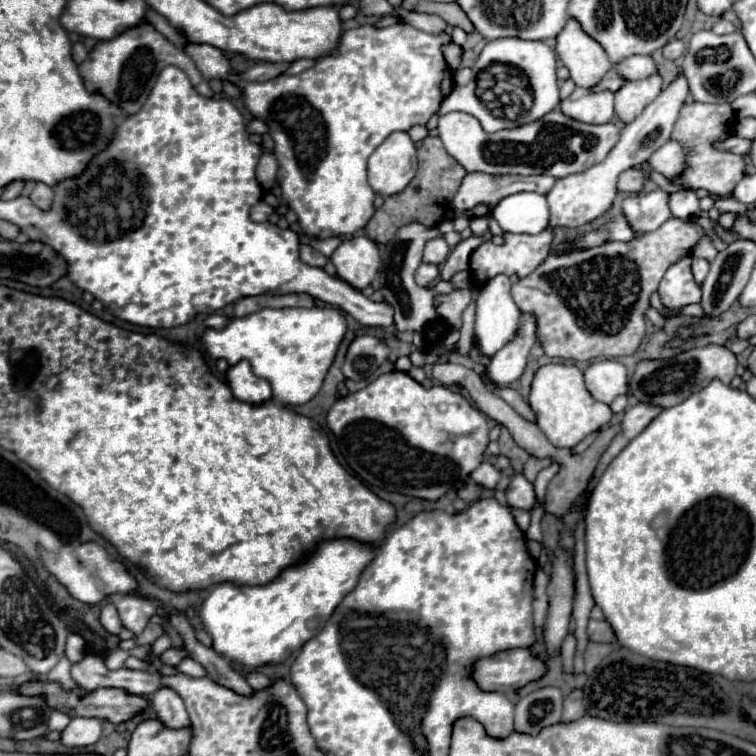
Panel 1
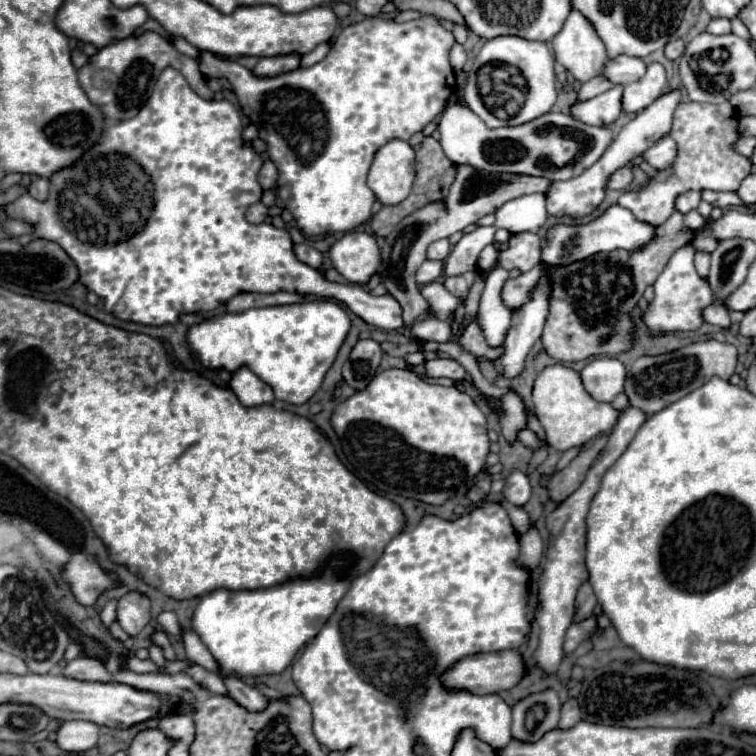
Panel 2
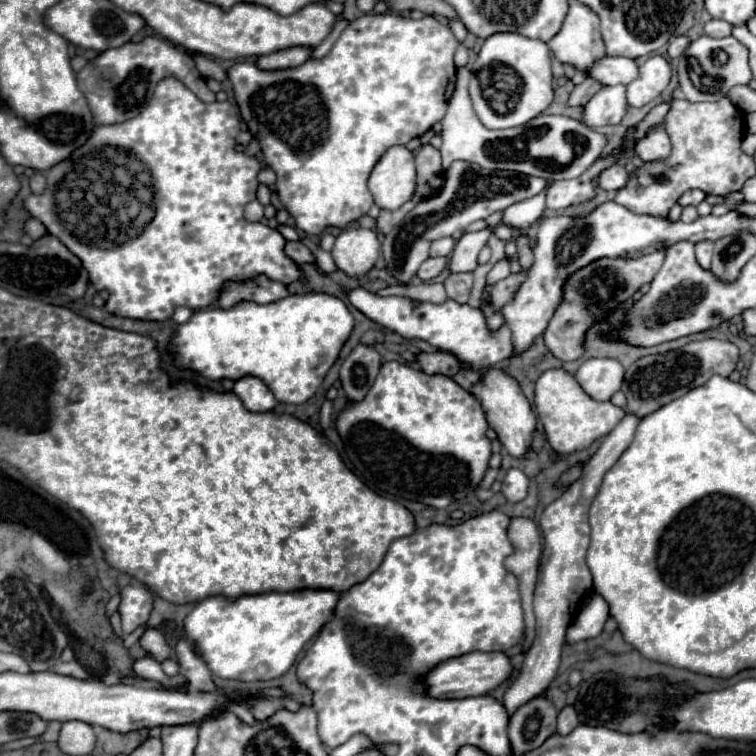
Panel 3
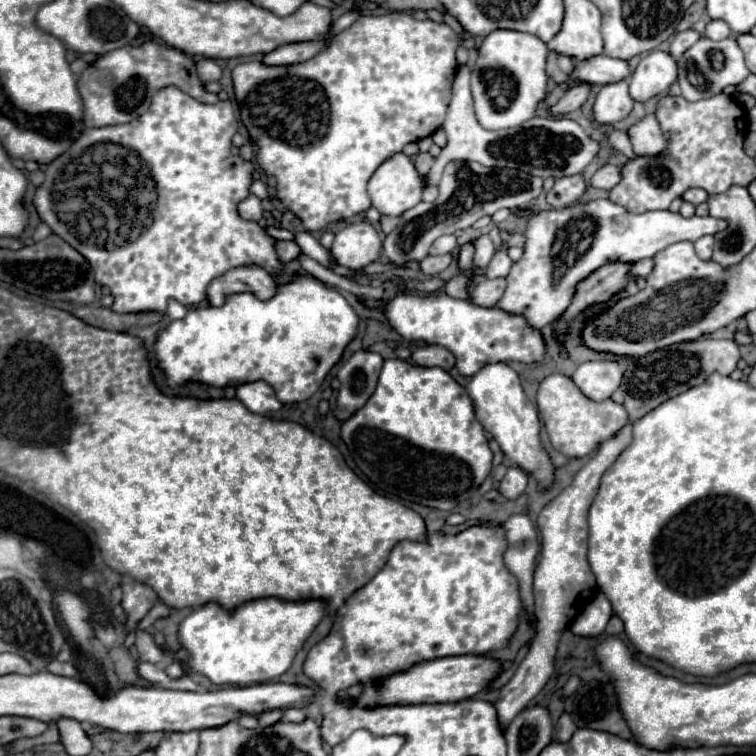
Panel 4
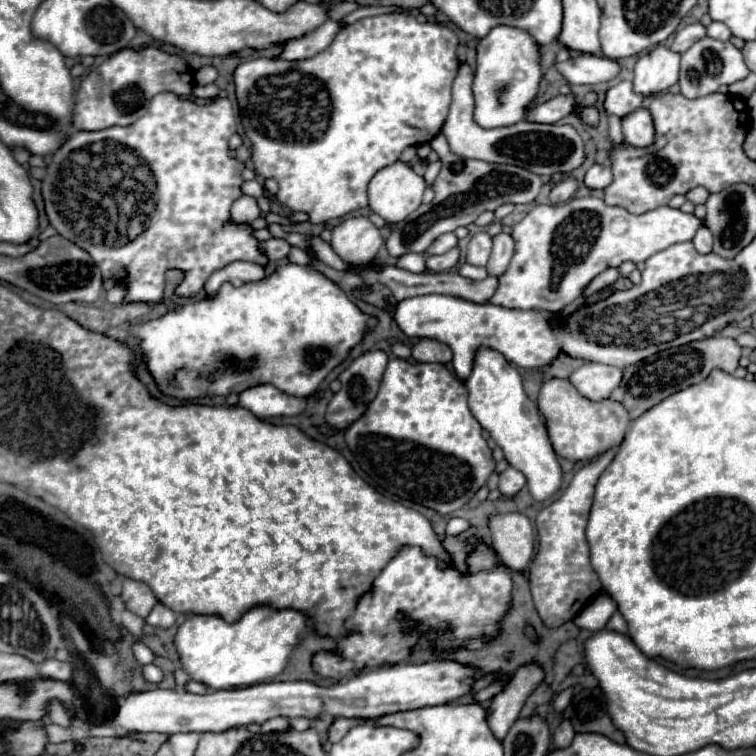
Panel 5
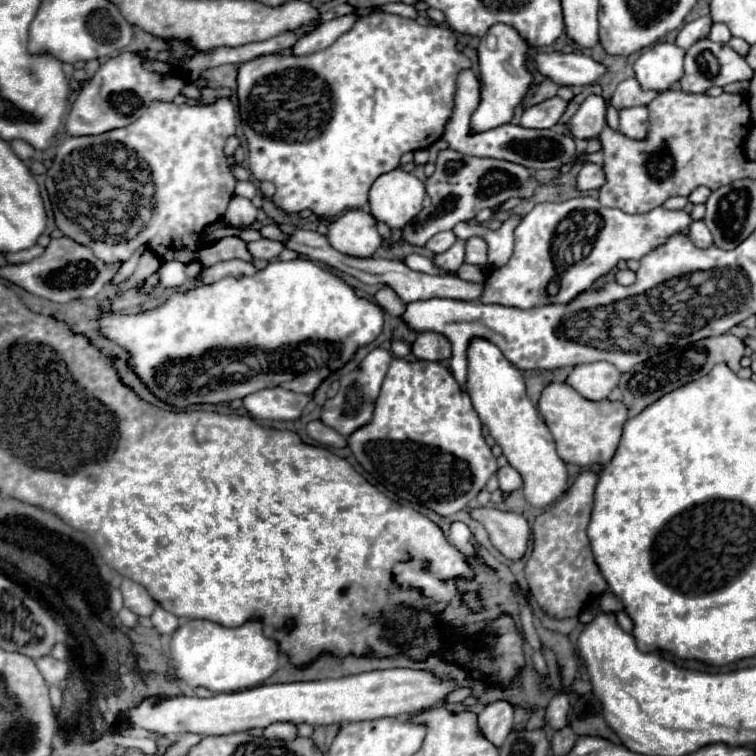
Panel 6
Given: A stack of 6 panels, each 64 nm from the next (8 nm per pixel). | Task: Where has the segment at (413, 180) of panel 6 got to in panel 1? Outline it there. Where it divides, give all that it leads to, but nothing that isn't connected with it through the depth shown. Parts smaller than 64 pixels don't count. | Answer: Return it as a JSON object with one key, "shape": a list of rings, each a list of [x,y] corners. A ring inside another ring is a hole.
{"shape":[[[396,132],[368,160],[368,184],[384,198],[402,194],[416,174],[416,146],[408,134]]]}

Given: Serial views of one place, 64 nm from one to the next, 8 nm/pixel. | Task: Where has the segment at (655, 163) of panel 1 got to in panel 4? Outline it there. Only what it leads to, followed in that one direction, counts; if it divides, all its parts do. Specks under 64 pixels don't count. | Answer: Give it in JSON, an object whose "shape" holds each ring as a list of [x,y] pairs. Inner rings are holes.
{"shape":[[[646,114],[638,122],[628,128],[628,136],[638,156],[656,156],[656,152],[664,152],[664,134],[656,124],[654,114]]]}

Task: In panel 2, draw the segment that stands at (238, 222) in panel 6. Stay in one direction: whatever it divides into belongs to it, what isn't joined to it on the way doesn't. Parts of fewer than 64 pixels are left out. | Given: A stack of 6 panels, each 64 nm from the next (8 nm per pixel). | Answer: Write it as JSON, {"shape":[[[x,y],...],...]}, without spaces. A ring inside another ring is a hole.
{"shape":[[[256,202],[256,204],[252,204],[252,206],[248,208],[246,220],[252,222],[252,224],[260,224],[260,222],[266,220],[266,214],[268,214],[268,208],[266,208],[262,202]]]}

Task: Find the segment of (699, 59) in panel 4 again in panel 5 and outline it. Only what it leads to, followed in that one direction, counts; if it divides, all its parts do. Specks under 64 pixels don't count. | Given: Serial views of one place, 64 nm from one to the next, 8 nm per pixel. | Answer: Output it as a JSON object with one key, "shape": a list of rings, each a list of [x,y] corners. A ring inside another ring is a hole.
{"shape":[[[702,38],[694,42],[684,54],[682,54],[682,70],[680,70],[680,90],[686,98],[700,98],[706,94],[716,92],[722,84],[732,84],[738,80],[744,80],[750,74],[748,66],[744,64],[742,52],[722,40],[712,40],[712,38]]]}

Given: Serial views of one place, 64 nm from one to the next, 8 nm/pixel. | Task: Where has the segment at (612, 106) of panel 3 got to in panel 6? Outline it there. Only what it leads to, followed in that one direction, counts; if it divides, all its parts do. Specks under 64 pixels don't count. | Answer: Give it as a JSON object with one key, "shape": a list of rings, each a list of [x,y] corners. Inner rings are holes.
{"shape":[[[626,78],[618,84],[616,92],[612,94],[612,104],[620,108],[632,108],[632,106],[646,106],[658,96],[656,90],[644,90],[640,88],[636,78]]]}

